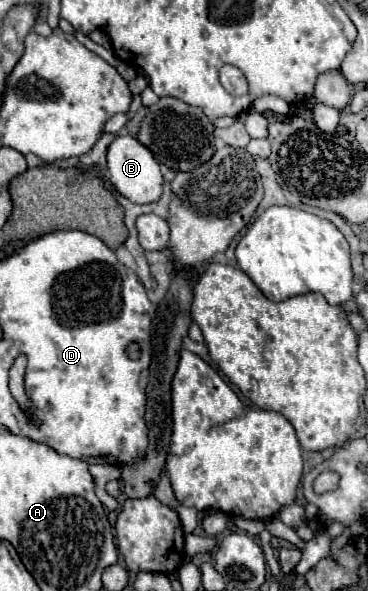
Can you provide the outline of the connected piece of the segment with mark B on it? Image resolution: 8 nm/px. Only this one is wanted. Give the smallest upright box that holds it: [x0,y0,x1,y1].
[107,135,163,205]

